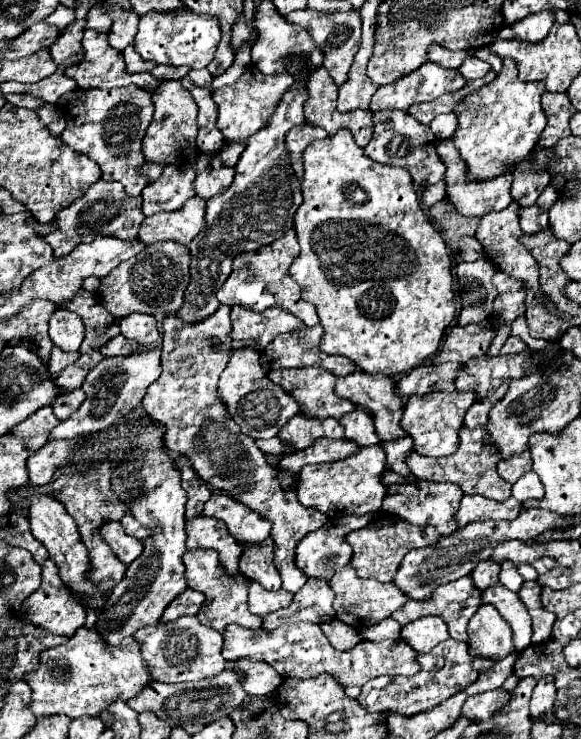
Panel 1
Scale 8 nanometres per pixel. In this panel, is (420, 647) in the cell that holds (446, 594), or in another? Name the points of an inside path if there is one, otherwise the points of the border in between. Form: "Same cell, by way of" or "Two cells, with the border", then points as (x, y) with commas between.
Two cells, with the border (402, 626), (408, 625), (409, 623), (412, 623), (413, 621), (420, 619), (421, 617), (437, 616), (446, 623), (450, 638)

